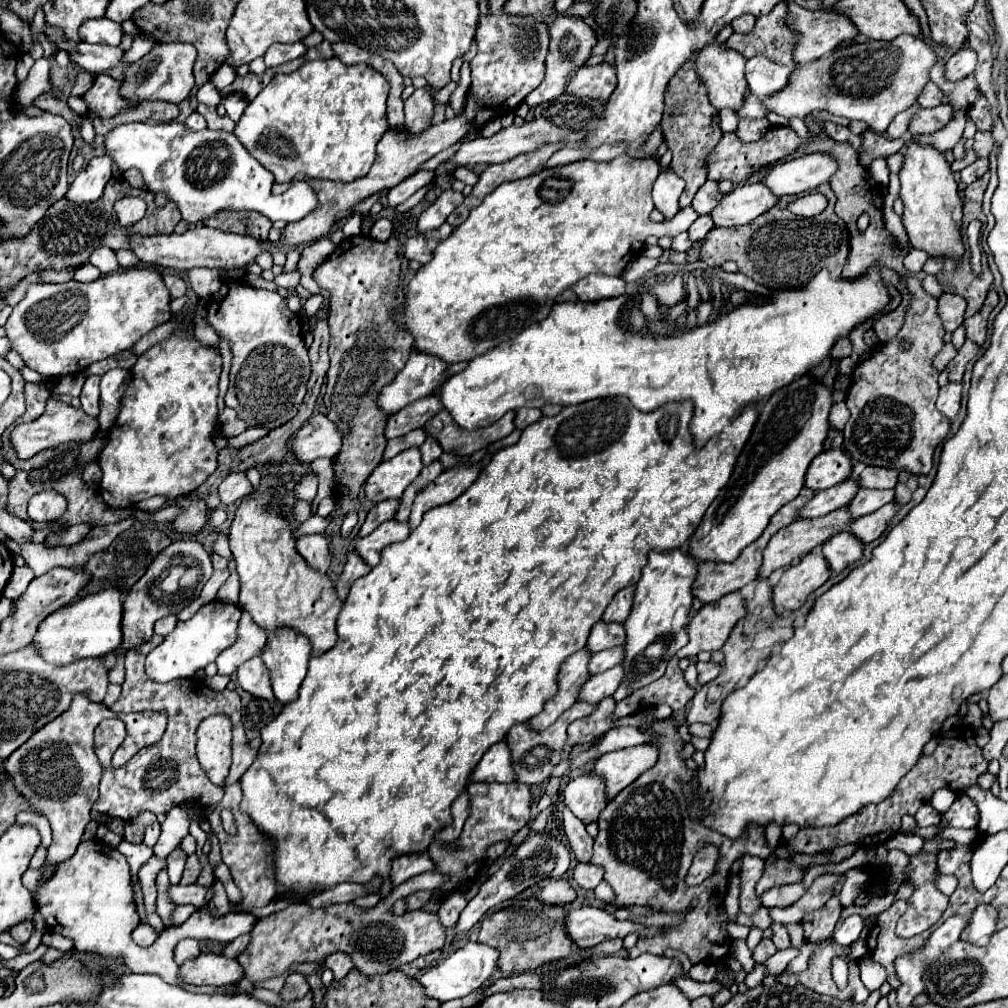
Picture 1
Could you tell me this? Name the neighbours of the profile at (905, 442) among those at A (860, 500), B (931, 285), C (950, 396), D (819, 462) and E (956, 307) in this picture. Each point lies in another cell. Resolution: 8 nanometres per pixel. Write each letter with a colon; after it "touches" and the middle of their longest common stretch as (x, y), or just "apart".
A: apart
B: touches (927, 292)
C: touches (938, 408)
D: touches (848, 453)
E: touches (940, 316)

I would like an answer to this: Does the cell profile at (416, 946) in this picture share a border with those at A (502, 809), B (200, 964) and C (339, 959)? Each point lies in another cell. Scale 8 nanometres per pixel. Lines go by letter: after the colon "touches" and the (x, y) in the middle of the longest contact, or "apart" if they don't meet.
A: touches (443, 878)
B: touches (242, 966)
C: touches (344, 953)

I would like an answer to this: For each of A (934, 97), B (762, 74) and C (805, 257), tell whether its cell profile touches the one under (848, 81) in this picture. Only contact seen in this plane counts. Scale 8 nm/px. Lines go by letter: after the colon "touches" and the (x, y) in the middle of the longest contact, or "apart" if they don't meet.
A: touches (921, 91)
B: touches (783, 87)
C: apart

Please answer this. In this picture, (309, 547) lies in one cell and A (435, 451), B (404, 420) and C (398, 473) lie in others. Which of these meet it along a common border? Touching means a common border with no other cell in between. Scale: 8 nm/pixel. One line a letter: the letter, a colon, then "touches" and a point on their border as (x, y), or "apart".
A: apart
B: apart
C: apart

